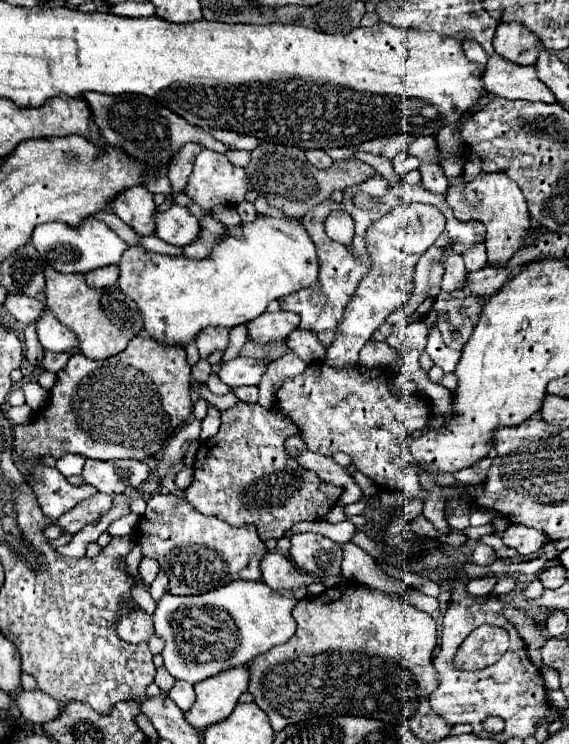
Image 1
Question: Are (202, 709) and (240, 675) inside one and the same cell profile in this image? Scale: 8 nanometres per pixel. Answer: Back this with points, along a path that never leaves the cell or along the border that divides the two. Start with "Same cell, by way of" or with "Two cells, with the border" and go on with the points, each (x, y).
Same cell, by way of (222, 687)

